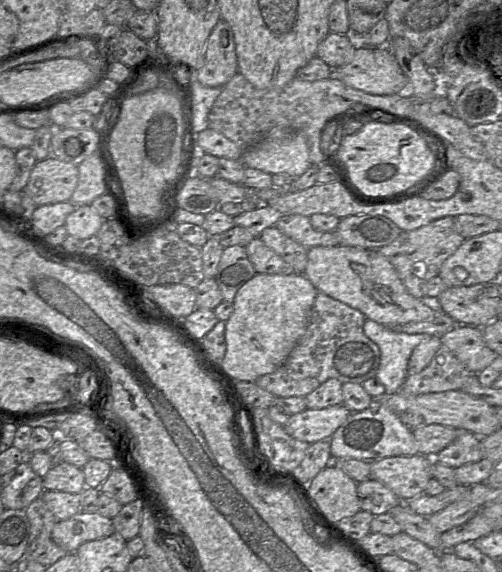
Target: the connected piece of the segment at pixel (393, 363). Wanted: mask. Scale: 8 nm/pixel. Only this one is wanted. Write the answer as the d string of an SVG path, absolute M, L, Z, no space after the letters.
M369 319L364 321L363 332L380 350L376 380L385 387L385 394L398 392L408 375L408 363L413 349L431 335L394 332Z

